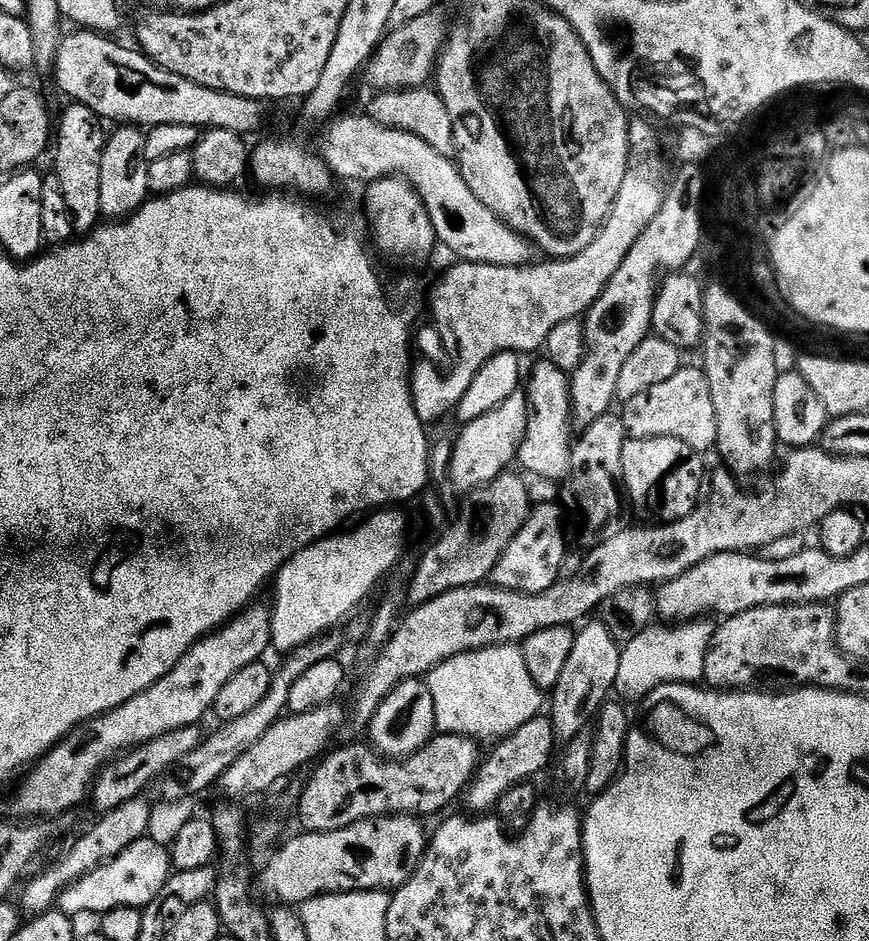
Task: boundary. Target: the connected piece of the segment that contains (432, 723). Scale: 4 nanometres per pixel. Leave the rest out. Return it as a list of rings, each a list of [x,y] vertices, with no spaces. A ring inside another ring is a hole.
[[[423,679],[402,682],[380,703],[371,724],[367,725],[367,739],[371,747],[385,758],[412,756],[419,748],[426,746],[437,735],[434,697],[430,695]]]

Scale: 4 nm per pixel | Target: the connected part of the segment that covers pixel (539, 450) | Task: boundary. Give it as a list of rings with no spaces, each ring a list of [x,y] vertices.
[[[541,358],[532,368],[532,377],[529,380],[527,377],[526,393],[528,397],[528,432],[520,444],[518,464],[521,466],[519,467],[529,477],[537,476],[540,480],[567,481],[572,471],[574,443],[574,436],[568,433],[568,427],[573,427],[574,424],[569,373],[563,372],[549,359]]]

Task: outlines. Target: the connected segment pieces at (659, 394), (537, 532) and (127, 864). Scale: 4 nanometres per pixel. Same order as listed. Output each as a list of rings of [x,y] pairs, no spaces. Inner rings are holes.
[[[682,366],[674,378],[666,378],[666,382],[659,386],[623,401],[622,408],[627,439],[678,438],[678,442],[686,442],[686,446],[701,454],[711,453],[716,447],[718,422],[714,414],[714,398],[710,394],[710,382],[703,367]]]
[[[537,503],[528,513],[528,520],[514,534],[514,542],[506,546],[502,558],[498,558],[498,566],[494,566],[490,577],[497,588],[514,590],[515,592],[541,592],[550,590],[560,579],[562,562],[570,551],[568,540],[564,537],[564,512],[556,504]]]
[[[145,838],[134,842],[134,846],[126,846],[118,858],[98,866],[90,874],[78,878],[66,890],[60,892],[59,911],[73,918],[84,916],[87,912],[103,914],[119,908],[138,908],[143,910],[147,904],[154,902],[158,894],[162,894],[162,886],[166,886],[174,869],[172,858],[167,847],[164,848],[153,838]]]

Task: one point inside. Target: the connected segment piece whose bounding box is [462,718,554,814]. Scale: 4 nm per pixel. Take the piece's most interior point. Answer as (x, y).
(517, 757)

